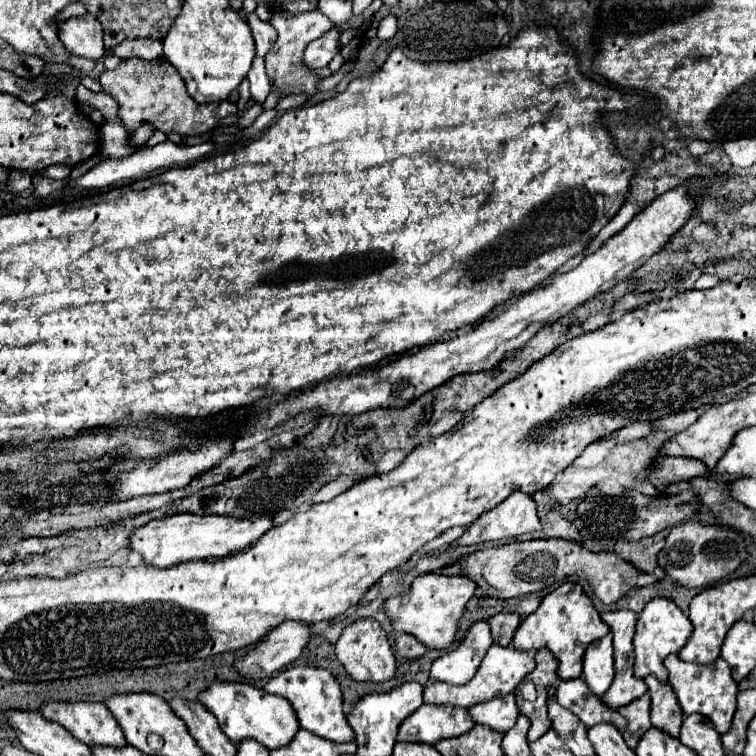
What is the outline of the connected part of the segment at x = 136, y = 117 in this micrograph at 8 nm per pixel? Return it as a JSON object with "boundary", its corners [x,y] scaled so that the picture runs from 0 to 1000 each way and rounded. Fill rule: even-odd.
{"boundary":[[[217,77],[164,79],[153,93],[138,93],[132,98],[132,111],[135,111],[138,122],[143,122],[146,127],[151,127],[156,132],[156,138],[159,138],[156,153],[161,156],[169,175],[177,175],[193,159],[217,177],[233,175],[238,180],[262,180],[262,177],[278,175],[288,159],[315,148],[312,138],[302,135],[302,132],[288,135],[288,138],[286,135],[283,138],[257,135],[249,127],[246,111],[238,103],[238,98],[233,95],[233,90],[228,90],[228,85],[222,85]]]}

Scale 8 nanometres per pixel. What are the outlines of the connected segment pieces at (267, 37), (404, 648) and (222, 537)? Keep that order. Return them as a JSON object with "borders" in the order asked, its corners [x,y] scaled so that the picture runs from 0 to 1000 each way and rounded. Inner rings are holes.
{"borders":[[[[328,19],[328,34],[339,53],[339,71],[352,74],[360,66],[360,58],[365,56],[365,40],[360,37],[360,32],[347,29],[339,19]]],[[[526,839],[526,844],[524,844],[524,862],[532,870],[545,870],[548,873],[548,870],[556,870],[563,862],[563,854],[556,852],[548,841]]],[[[251,677],[201,688],[183,698],[172,712],[172,725],[185,730],[193,746],[222,751],[246,741],[294,738],[323,728],[362,696],[360,683],[336,683],[333,688],[312,688],[310,683],[259,683]]]]}

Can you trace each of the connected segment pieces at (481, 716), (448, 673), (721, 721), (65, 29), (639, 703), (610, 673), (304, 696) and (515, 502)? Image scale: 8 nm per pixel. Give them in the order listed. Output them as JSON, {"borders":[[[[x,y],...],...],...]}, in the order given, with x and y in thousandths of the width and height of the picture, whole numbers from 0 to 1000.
{"borders":[[[[669,918],[669,921],[656,921],[646,929],[627,931],[624,937],[619,937],[619,944],[627,952],[627,958],[648,960],[656,968],[672,968],[683,958],[688,939],[683,934],[683,921]]],[[[627,823],[598,862],[590,862],[571,876],[569,897],[590,905],[616,905],[632,886],[643,860],[651,852],[653,847],[648,841],[646,823]]],[[[886,865],[878,873],[878,881],[886,889],[886,907],[894,915],[894,923],[905,939],[907,947],[923,942],[929,947],[937,947],[944,955],[944,963],[950,966],[950,971],[963,968],[971,942],[974,942],[974,921],[976,921],[976,905],[968,899],[968,889],[960,873],[950,870],[947,876],[929,881],[929,878],[910,878],[902,876],[894,865]]],[[[122,19],[90,24],[77,40],[77,50],[93,71],[119,79],[132,79],[140,71],[135,48],[135,34]]],[[[852,918],[849,923],[841,923],[839,929],[823,934],[817,942],[831,952],[831,963],[825,966],[828,984],[839,992],[847,974],[862,963],[860,954],[860,918]]],[[[810,839],[783,849],[772,865],[770,897],[778,902],[780,913],[796,921],[812,899],[812,870],[810,870]]],[[[389,881],[389,884],[373,886],[365,894],[360,894],[354,899],[354,905],[349,907],[349,913],[354,918],[378,923],[386,931],[399,963],[405,963],[431,979],[439,979],[439,981],[466,981],[468,979],[468,968],[466,968],[463,958],[458,955],[458,947],[452,939],[450,907],[434,886],[413,884],[413,881]]],[[[677,651],[672,661],[661,664],[648,677],[640,677],[640,683],[635,683],[601,717],[601,722],[680,712],[704,701],[717,701],[717,690],[712,685],[712,667],[704,656],[693,656],[693,651]]]]}

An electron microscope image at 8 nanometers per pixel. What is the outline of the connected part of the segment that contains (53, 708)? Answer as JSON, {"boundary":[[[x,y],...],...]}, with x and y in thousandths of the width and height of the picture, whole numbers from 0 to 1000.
{"boundary":[[[56,929],[53,944],[82,958],[103,979],[122,987],[164,987],[164,971],[135,929]]]}

